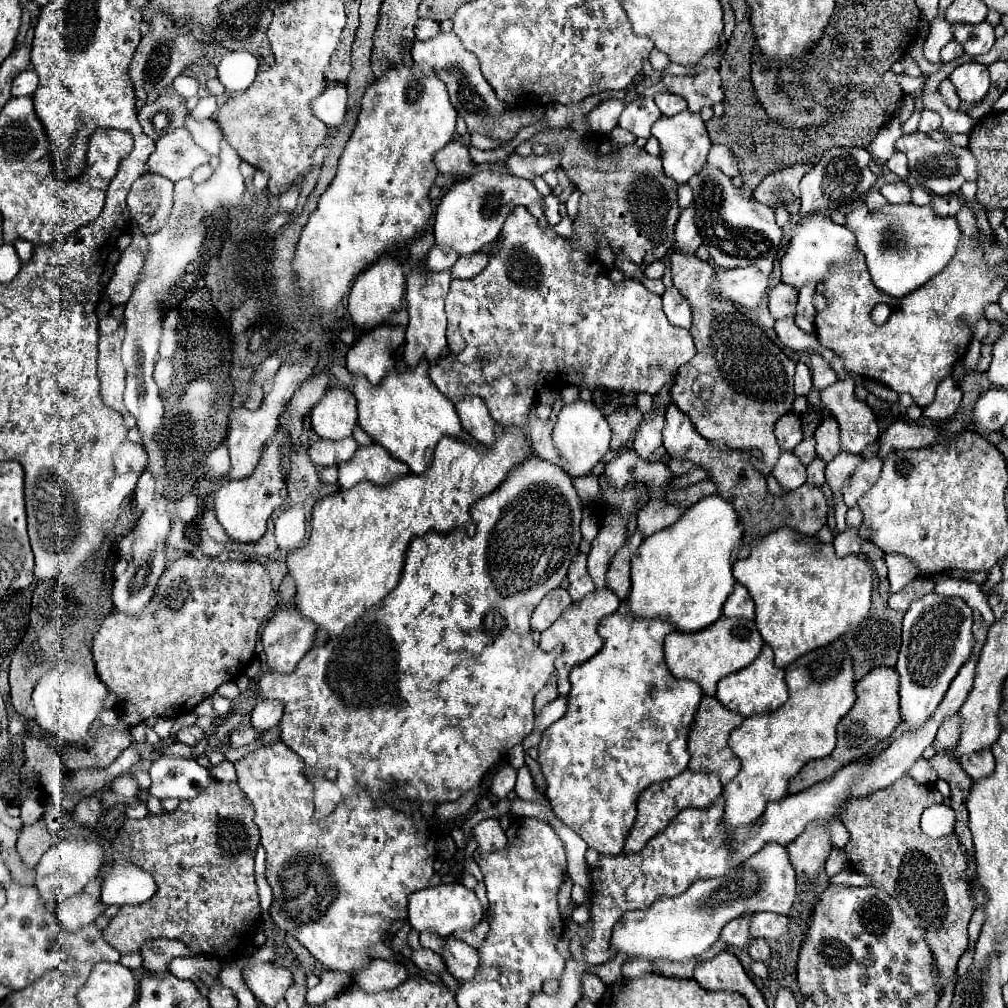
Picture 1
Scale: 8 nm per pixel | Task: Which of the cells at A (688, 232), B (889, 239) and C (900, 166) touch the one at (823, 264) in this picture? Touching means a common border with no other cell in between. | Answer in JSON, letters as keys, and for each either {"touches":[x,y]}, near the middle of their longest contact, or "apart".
{"A":"apart","B":{"touches":[853,234]},"C":"apart"}

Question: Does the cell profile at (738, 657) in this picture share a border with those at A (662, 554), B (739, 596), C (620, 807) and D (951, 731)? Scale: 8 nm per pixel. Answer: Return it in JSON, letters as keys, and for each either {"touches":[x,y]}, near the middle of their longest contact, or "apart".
{"A":{"touches":[697,631]},"B":{"touches":[737,617]},"C":{"touches":[670,670]},"D":"apart"}

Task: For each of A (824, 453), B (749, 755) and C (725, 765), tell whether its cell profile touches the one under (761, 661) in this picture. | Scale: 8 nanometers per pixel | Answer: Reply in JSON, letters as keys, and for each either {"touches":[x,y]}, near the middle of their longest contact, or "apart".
{"A":"apart","B":{"touches":[781,705]},"C":{"touches":[728,708]}}

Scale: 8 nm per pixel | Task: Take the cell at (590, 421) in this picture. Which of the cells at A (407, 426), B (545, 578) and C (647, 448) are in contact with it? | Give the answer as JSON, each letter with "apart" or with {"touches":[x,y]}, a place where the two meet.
{"A":"apart","B":{"touches":[567,472]},"C":"apart"}

